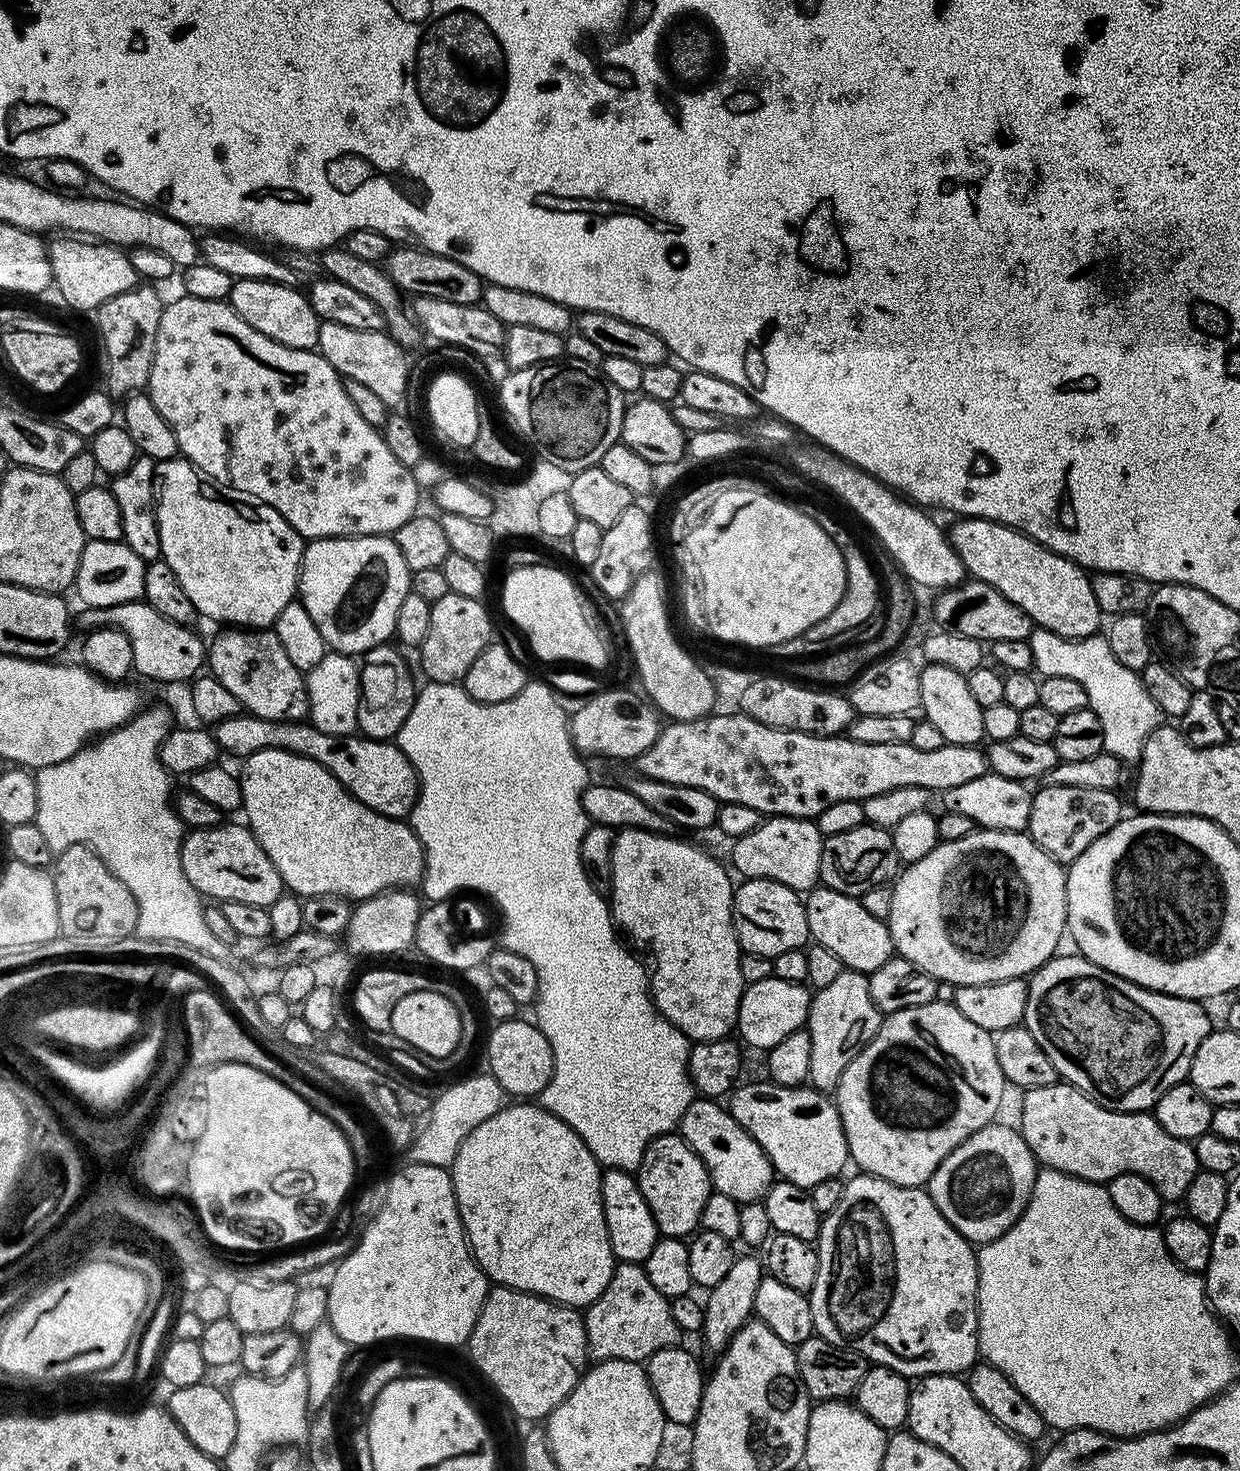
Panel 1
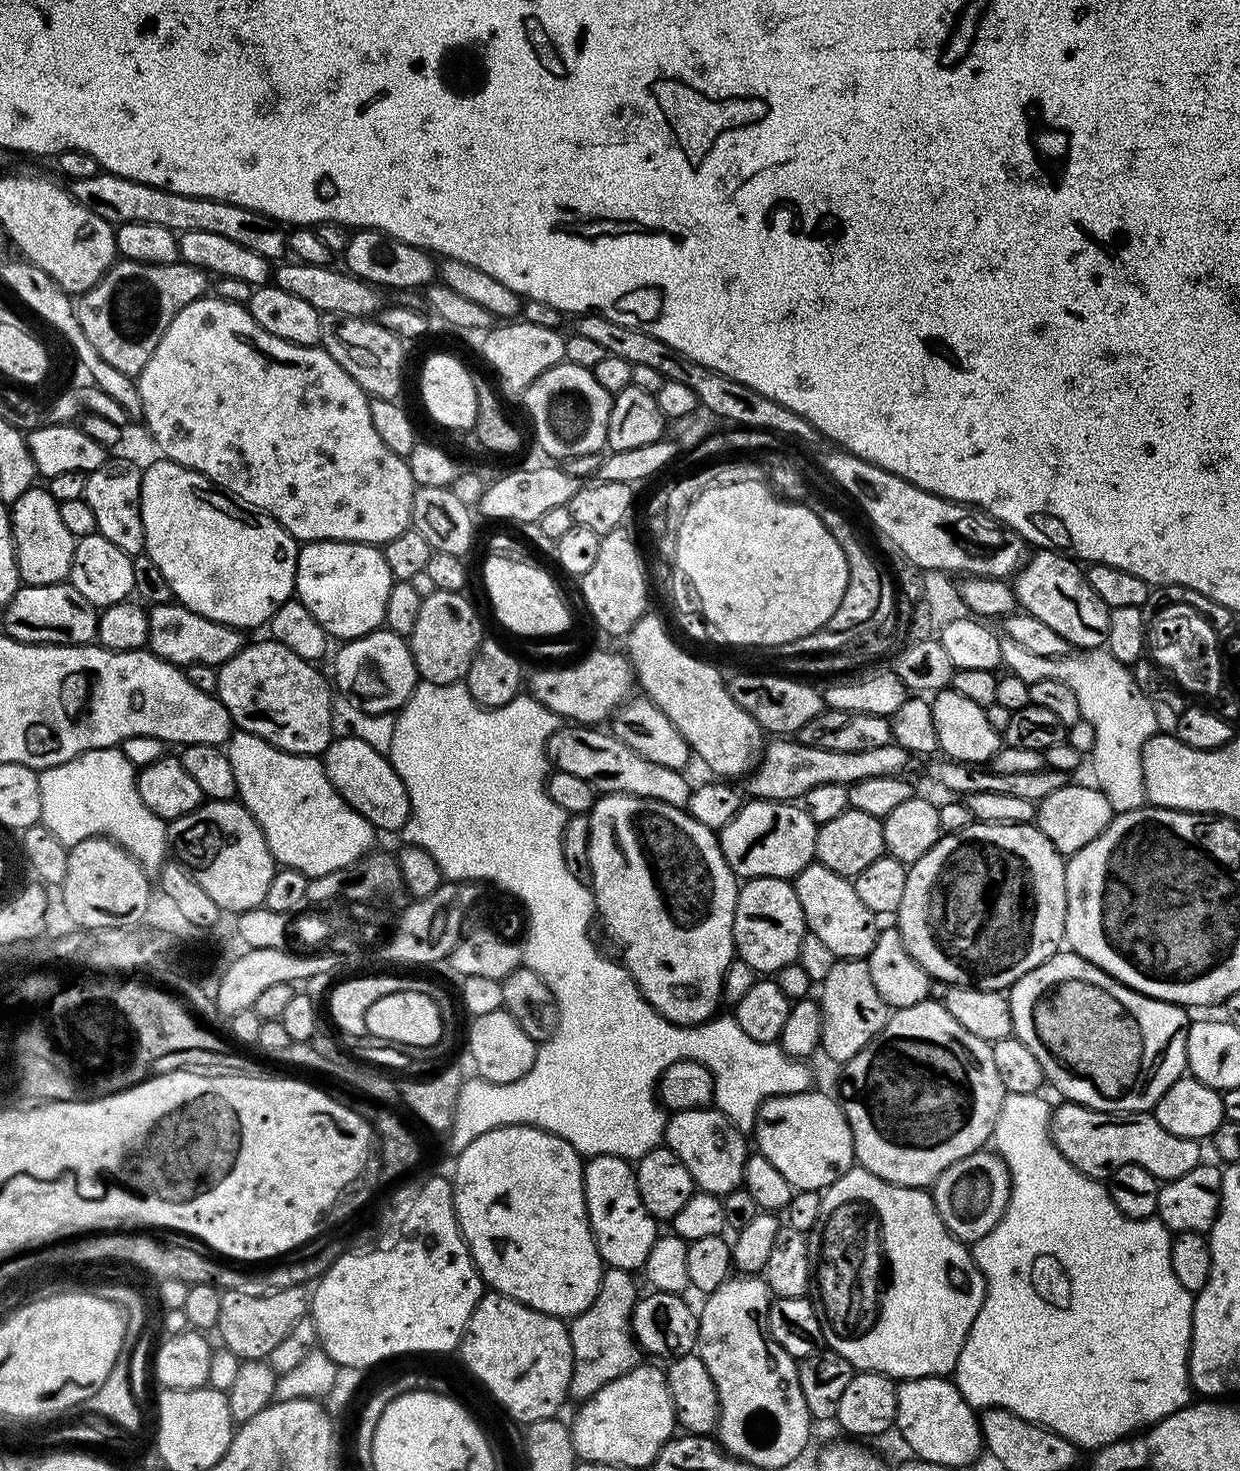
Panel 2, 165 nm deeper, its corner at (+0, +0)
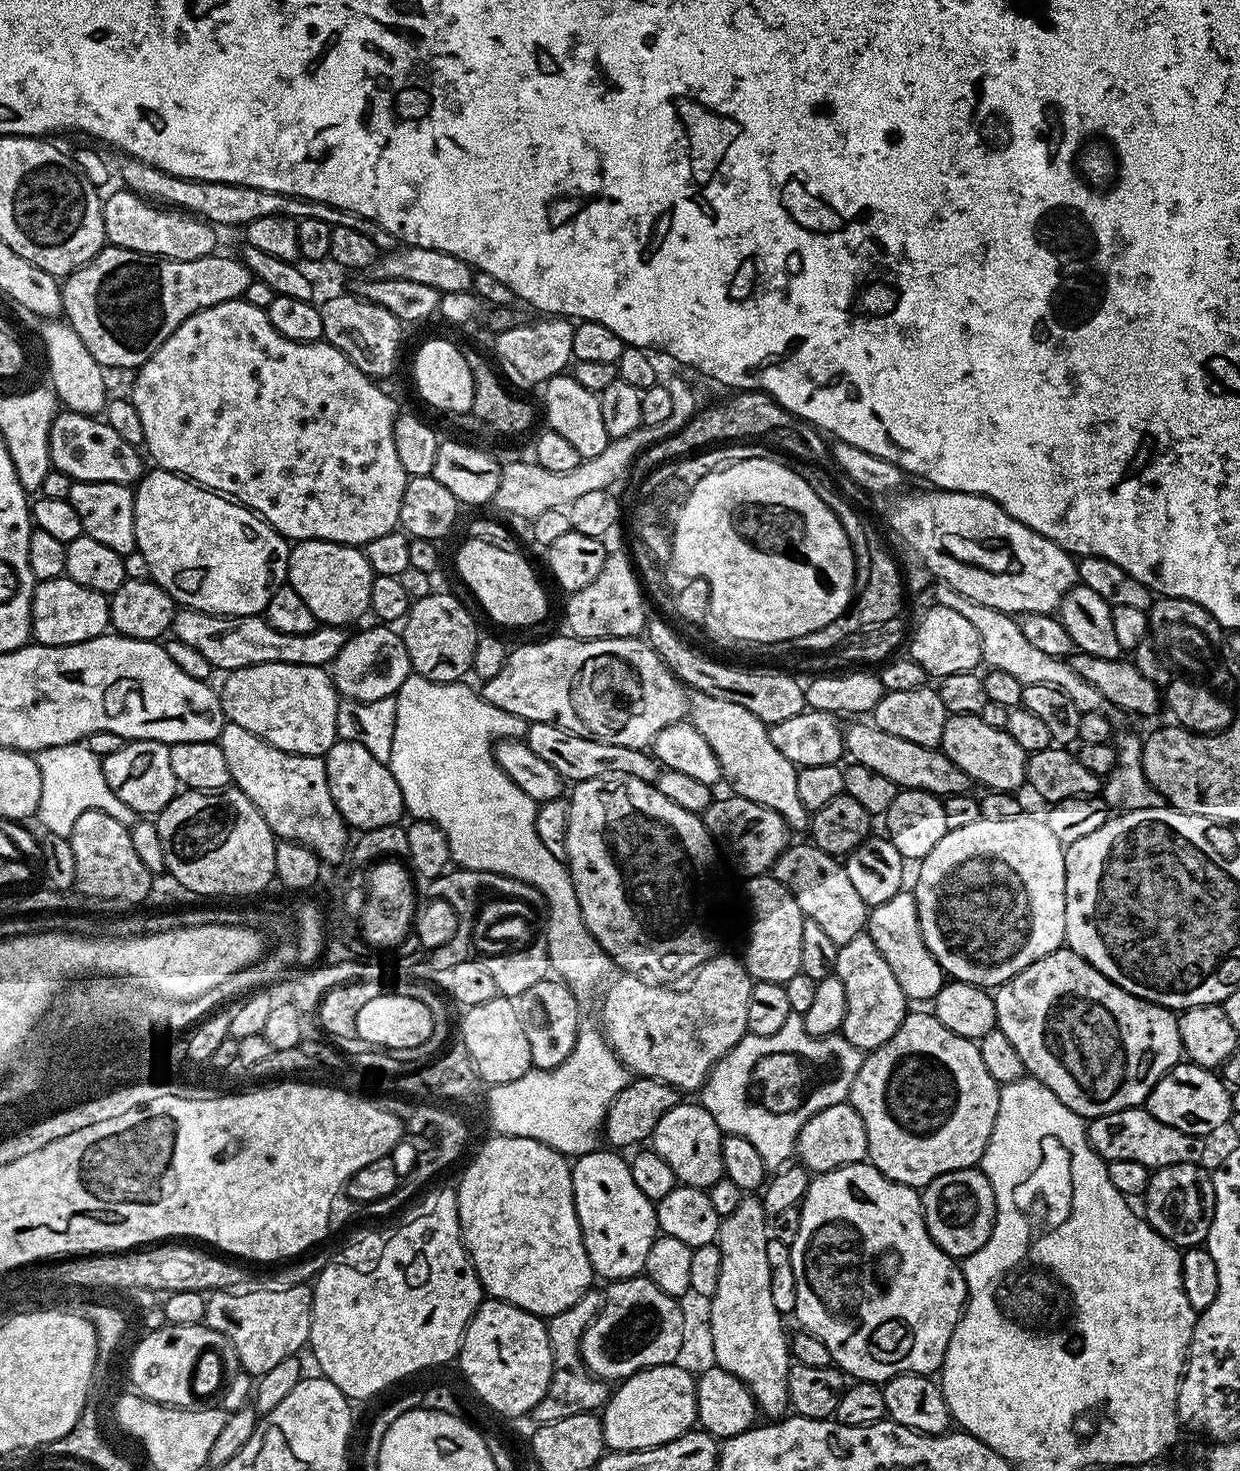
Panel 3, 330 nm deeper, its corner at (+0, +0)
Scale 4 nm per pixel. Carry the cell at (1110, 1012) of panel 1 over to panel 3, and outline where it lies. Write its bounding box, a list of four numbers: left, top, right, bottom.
[994,946,1181,1118]

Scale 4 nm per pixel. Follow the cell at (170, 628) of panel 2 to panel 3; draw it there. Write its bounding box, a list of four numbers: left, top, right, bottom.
[170,607,346,673]

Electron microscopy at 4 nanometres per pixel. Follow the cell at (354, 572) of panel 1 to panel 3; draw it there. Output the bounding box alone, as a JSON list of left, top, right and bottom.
[287,540,373,626]

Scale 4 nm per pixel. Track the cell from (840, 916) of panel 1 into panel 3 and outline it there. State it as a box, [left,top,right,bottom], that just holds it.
[770,843,869,945]

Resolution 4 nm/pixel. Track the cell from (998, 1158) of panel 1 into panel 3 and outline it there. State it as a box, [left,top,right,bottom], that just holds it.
[923,1167,996,1258]

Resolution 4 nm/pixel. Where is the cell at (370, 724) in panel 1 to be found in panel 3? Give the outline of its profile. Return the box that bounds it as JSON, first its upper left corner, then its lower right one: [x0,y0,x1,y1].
[330,626,413,702]

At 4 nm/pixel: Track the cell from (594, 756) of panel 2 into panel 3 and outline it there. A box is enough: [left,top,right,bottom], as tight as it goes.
[526,723,658,782]

